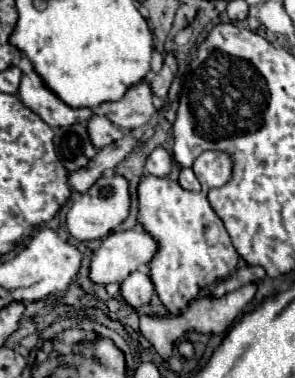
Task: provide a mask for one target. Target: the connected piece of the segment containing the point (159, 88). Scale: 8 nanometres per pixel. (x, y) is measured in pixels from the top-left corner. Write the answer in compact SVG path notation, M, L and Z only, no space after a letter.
M168 54L168 56L164 58L162 70L160 70L160 72L154 76L154 80L150 82L150 88L152 88L152 92L154 92L158 98L166 98L166 96L168 96L168 90L170 90L170 84L172 84L172 80L174 80L176 72L178 72L176 58L174 58L174 54Z

